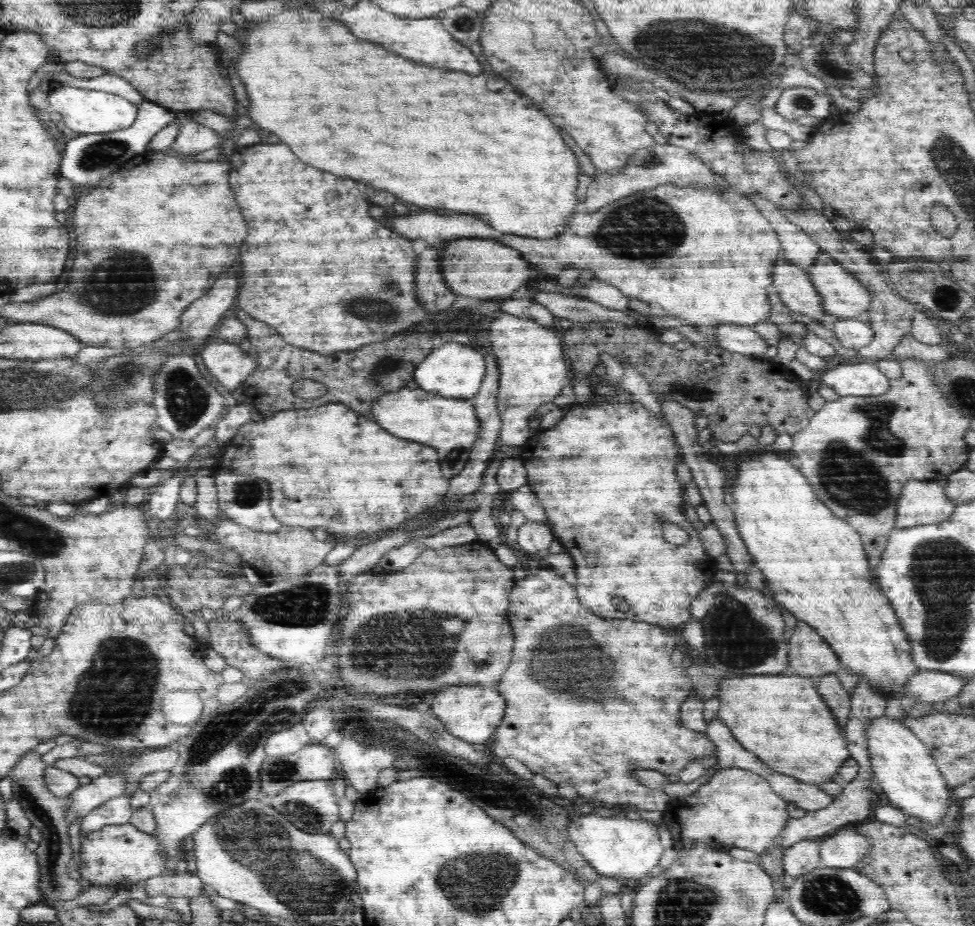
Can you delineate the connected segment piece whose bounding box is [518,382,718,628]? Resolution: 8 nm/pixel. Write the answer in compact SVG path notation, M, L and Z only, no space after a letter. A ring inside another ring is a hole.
M612 382L598 383L594 386L594 393L591 396L592 402L585 404L573 404L562 415L560 422L552 428L540 430L537 435L532 435L523 445L523 451L519 454L521 461L526 467L528 476L527 484L530 490L538 496L538 500L542 502L545 516L548 518L547 526L550 526L552 534L562 542L565 552L568 552L574 558L576 564L576 585L574 586L578 592L578 598L586 608L590 608L594 614L602 614L602 618L628 618L636 620L636 622L648 622L656 624L663 628L671 626L680 626L686 622L695 620L692 616L692 600L698 598L698 594L702 590L706 590L710 586L710 582L715 582L714 574L716 574L716 562L714 558L706 555L706 549L699 538L699 533L692 523L686 519L682 513L682 506L685 504L684 491L685 488L678 481L676 475L676 464L680 461L681 446L674 439L672 427L666 419L655 416L649 412L640 402L630 400L630 402L620 402L615 398L616 390L623 388ZM664 522L677 524L682 530L686 530L690 535L690 540L686 545L670 544L664 540L662 530L664 530Z

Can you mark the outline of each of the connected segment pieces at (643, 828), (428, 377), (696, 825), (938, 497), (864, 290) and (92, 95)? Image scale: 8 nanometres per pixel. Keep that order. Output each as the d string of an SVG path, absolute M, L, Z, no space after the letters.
M594 813L571 820L567 833L584 860L602 875L618 879L629 890L651 877L650 873L661 865L658 861L664 852L660 843L660 824L622 817L598 817Z
M458 342L439 343L430 354L415 367L414 381L426 393L442 398L456 398L468 401L480 391L484 376L486 376L486 353L470 345Z
M740 767L718 770L708 784L700 785L698 792L692 793L682 804L678 800L672 802L676 804L668 804L663 815L669 832L682 832L690 840L712 842L712 838L716 838L718 846L708 846L710 849L720 848L722 844L724 848L735 846L762 854L784 830L789 819L788 804L774 793L770 783L761 775Z
M912 479L904 486L904 492L895 503L895 528L942 522L956 507L937 481Z
M818 253L814 265L806 271L826 314L839 319L857 319L866 315L872 304L868 287L827 253Z
M60 87L48 92L50 110L62 116L64 130L72 134L104 134L128 128L137 117L138 108L125 98L104 91Z

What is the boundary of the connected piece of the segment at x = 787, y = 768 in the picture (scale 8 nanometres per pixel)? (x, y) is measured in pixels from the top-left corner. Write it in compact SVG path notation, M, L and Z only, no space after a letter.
M782 672L744 676L731 676L715 683L721 700L718 718L726 723L738 743L780 775L789 775L818 787L820 784L837 780L839 769L851 755L848 751L845 729L836 723L836 717L832 715L830 707L815 687L815 679L800 676L796 672L788 675Z

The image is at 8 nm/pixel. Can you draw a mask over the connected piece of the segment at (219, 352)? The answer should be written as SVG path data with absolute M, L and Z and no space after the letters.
M212 338L204 352L199 352L212 376L228 391L242 387L250 374L254 374L258 361L253 353L245 353L238 345Z

